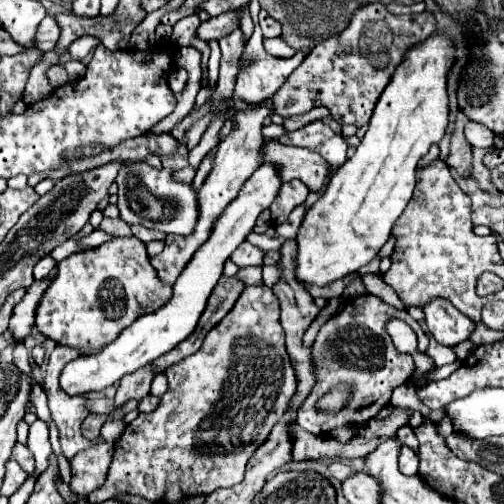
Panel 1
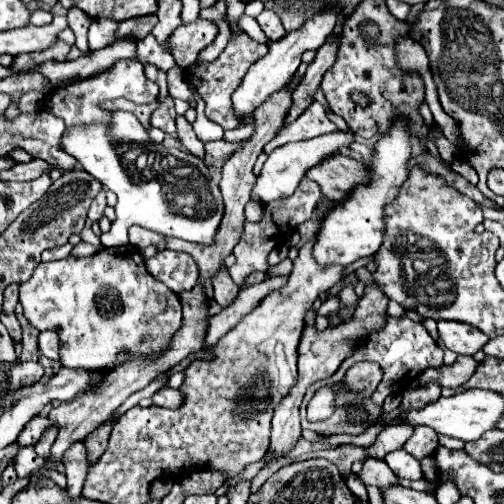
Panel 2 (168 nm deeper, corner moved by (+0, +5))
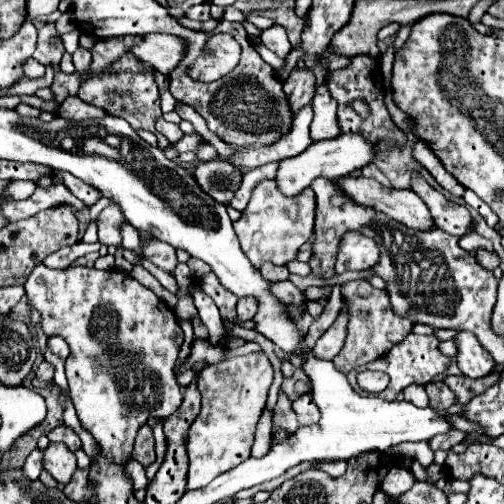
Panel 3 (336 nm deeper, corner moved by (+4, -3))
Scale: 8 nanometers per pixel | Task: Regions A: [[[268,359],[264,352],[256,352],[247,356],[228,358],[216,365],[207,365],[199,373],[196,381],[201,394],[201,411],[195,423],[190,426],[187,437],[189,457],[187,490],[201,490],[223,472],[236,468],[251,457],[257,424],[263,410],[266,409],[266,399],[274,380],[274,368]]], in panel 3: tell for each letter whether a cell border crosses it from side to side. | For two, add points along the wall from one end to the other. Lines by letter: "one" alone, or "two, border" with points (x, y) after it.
A: one

